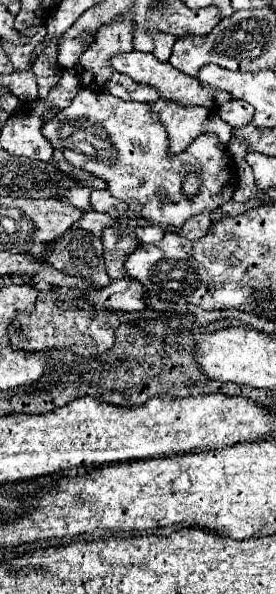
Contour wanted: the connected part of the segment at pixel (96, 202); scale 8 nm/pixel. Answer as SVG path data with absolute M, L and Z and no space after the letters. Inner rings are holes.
M93 190L89 202L91 202L93 210L105 212L105 214L109 214L113 218L119 218L121 214L125 214L129 210L129 206L125 202L121 202L121 200L115 200L109 190Z

